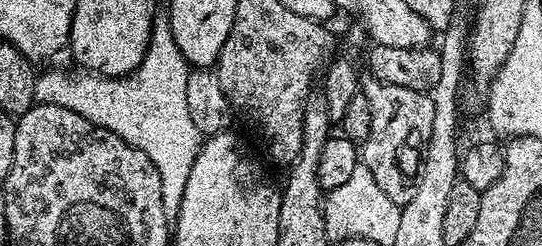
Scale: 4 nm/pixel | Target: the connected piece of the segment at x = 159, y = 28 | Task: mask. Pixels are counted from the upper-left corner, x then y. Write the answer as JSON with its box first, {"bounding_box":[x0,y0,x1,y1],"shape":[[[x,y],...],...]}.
{"bounding_box":[94,16,202,216],"shape":[[[157,16],[152,20],[152,35],[146,48],[144,62],[132,71],[132,98],[128,98],[128,110],[100,110],[100,115],[94,120],[102,128],[114,132],[126,144],[138,148],[158,168],[158,180],[162,180],[162,208],[170,216],[180,211],[180,201],[186,192],[186,182],[190,180],[190,170],[202,145],[202,135],[190,120],[190,108],[186,108],[186,80],[190,73],[187,60],[178,52],[178,44],[174,44],[174,32],[170,32],[167,17]]]}

